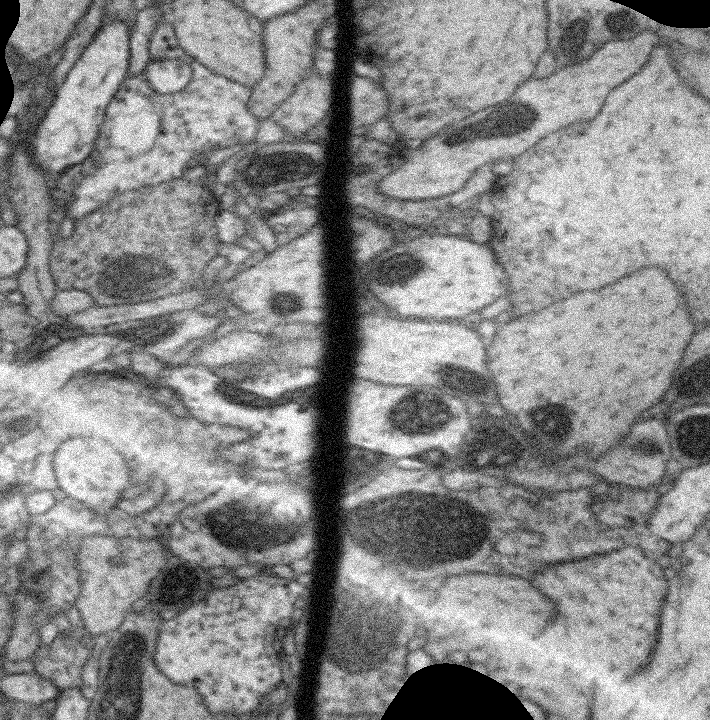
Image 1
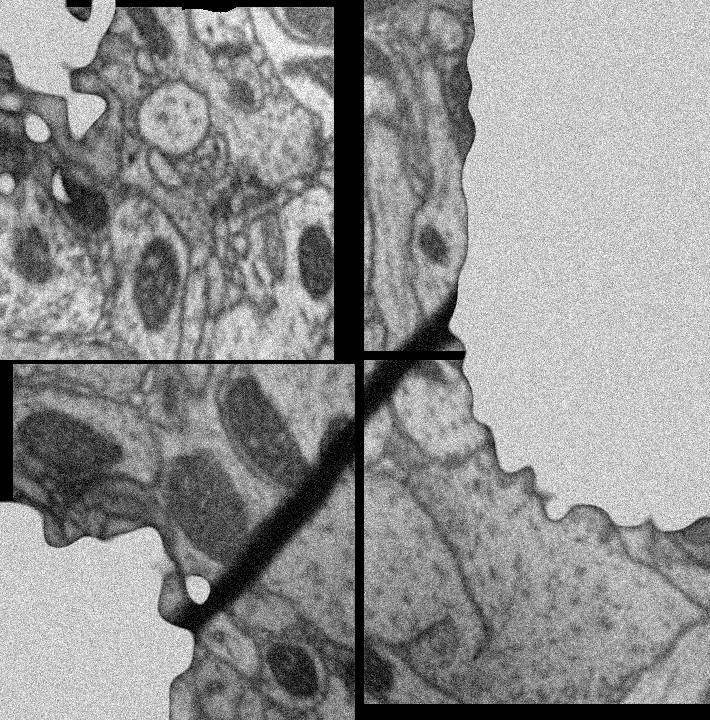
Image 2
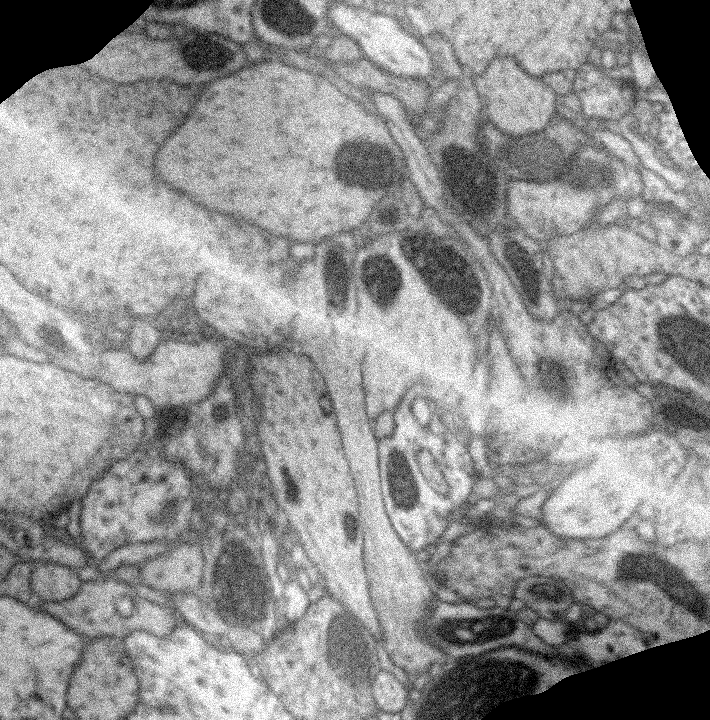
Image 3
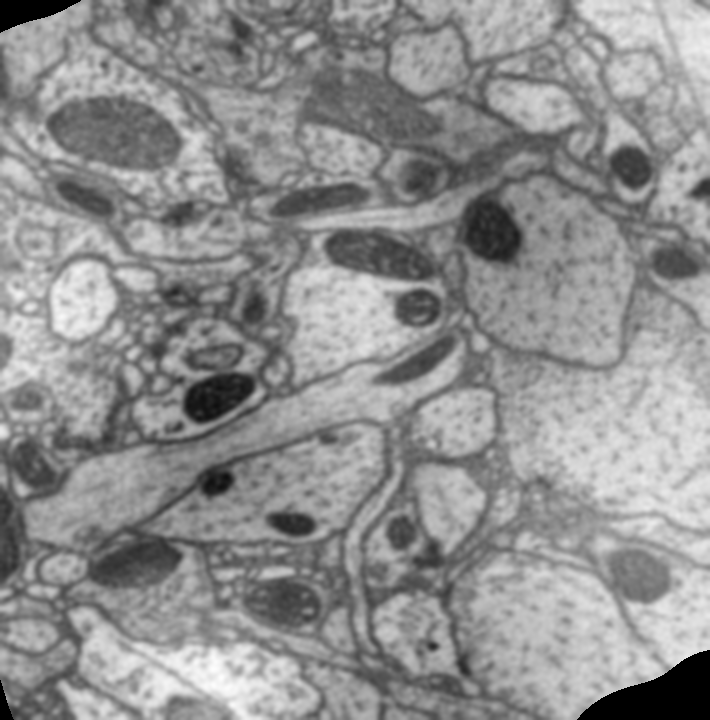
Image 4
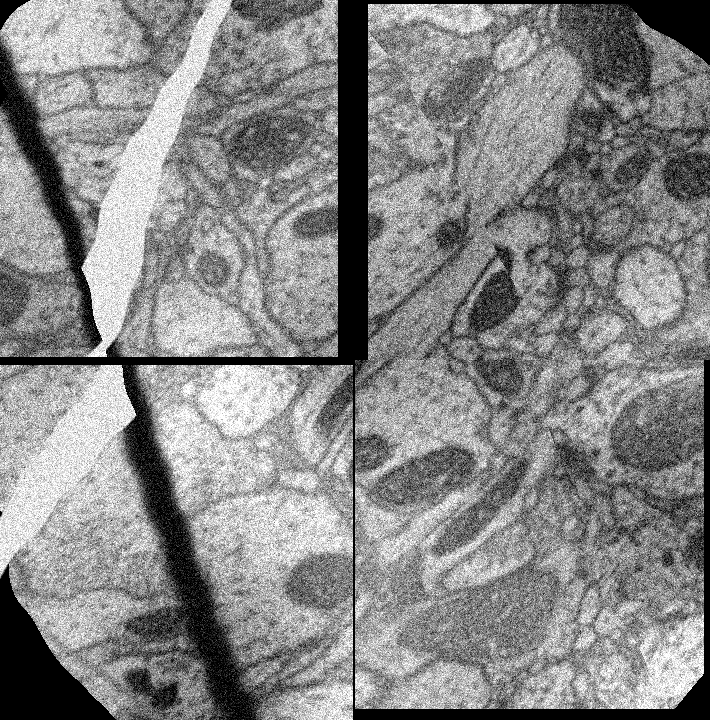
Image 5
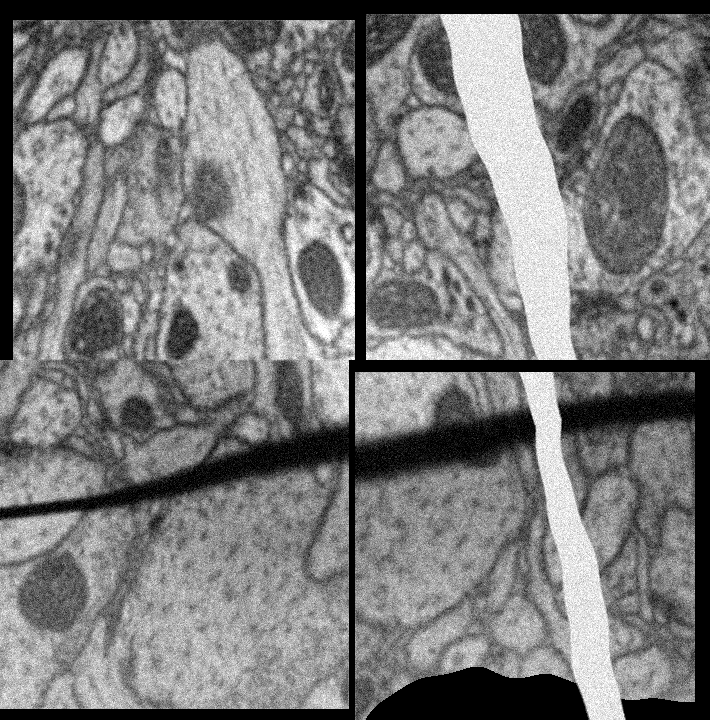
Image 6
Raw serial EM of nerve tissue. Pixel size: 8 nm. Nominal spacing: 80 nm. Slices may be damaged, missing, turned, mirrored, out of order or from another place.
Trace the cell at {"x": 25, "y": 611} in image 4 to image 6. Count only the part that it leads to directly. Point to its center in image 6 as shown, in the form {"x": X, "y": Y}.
{"x": 138, "y": 78}

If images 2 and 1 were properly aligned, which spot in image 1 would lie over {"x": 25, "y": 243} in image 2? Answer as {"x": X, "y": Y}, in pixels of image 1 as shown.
{"x": 192, "y": 645}

